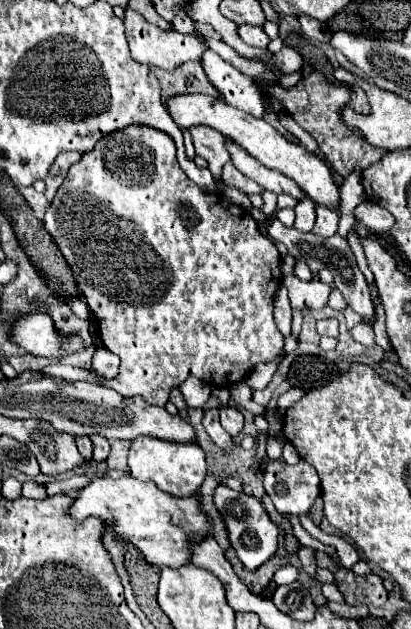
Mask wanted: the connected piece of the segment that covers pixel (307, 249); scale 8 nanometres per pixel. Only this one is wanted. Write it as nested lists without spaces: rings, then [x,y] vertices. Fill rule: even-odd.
[[[278,218],[272,220],[272,224],[268,226],[268,236],[276,242],[282,242],[288,252],[296,258],[296,260],[302,260],[310,266],[312,272],[318,272],[320,268],[328,268],[334,276],[334,286],[342,292],[344,300],[348,302],[348,306],[362,318],[362,322],[368,322],[374,314],[374,304],[372,304],[372,298],[370,298],[370,288],[366,286],[366,280],[362,276],[362,272],[358,270],[356,266],[356,260],[352,256],[352,250],[348,246],[348,242],[344,238],[340,238],[338,234],[332,236],[330,240],[318,240],[314,234],[304,234],[304,232],[298,232],[294,228],[288,228],[284,226]]]

